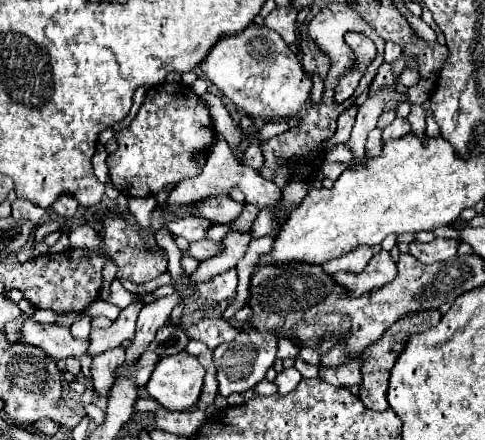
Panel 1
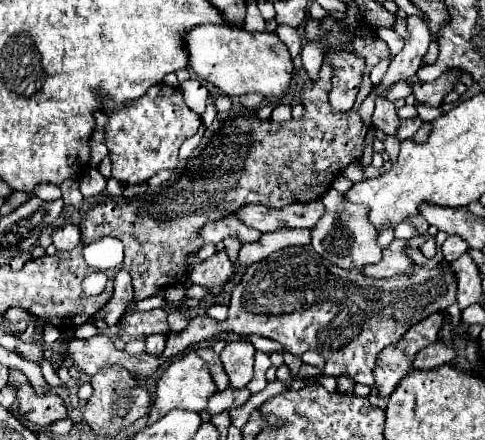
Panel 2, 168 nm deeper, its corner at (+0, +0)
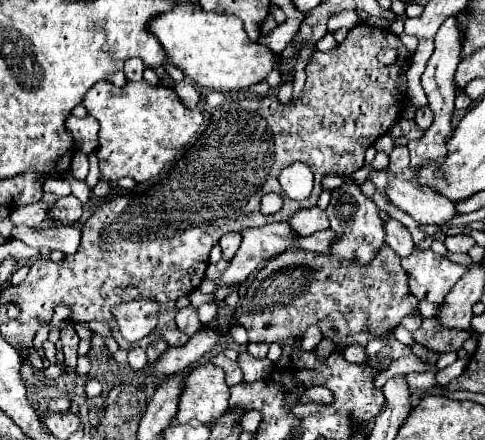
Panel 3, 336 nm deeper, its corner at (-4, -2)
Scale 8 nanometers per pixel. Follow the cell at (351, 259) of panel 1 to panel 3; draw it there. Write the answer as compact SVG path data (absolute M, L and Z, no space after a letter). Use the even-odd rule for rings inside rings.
M353 185L351 189L333 191L331 203L325 209L325 213L329 217L329 229L343 235L331 243L329 255L341 261L353 261L355 265L365 265L365 261L373 261L377 249L385 245L385 223L379 217L379 207L369 197L365 197L357 189L357 185Z

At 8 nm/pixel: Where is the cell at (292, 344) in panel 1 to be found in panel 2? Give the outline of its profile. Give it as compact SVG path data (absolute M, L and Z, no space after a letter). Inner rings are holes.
M247 335L245 337L249 343L253 343L253 347L257 349L257 351L263 351L263 353L273 353L273 351L283 351L283 347L277 343L277 341L273 341L273 339L267 339L267 337L261 337L261 335Z

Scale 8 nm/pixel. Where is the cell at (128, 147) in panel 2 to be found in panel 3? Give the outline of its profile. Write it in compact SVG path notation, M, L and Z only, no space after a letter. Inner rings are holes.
M131 57L125 61L125 73L129 79L125 87L119 89L107 81L99 81L83 97L89 115L101 125L97 149L101 175L113 183L123 177L135 181L153 179L165 165L169 165L169 161L181 157L203 123L201 111L187 109L171 87L147 85L143 81L143 69L143 61Z

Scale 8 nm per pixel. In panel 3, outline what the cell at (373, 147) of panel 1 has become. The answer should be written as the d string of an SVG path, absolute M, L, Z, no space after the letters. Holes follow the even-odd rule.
M397 145L397 147L391 151L389 159L391 159L389 171L391 171L393 175L403 173L403 171L409 167L409 151L407 151L407 147L405 147L405 145Z

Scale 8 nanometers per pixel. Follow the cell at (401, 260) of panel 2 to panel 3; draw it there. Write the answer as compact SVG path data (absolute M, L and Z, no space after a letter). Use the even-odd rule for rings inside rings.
M415 247L411 255L401 257L401 267L407 273L413 295L433 303L441 303L449 289L453 289L459 277L467 271L467 267L451 263L431 249L421 251L419 247Z

